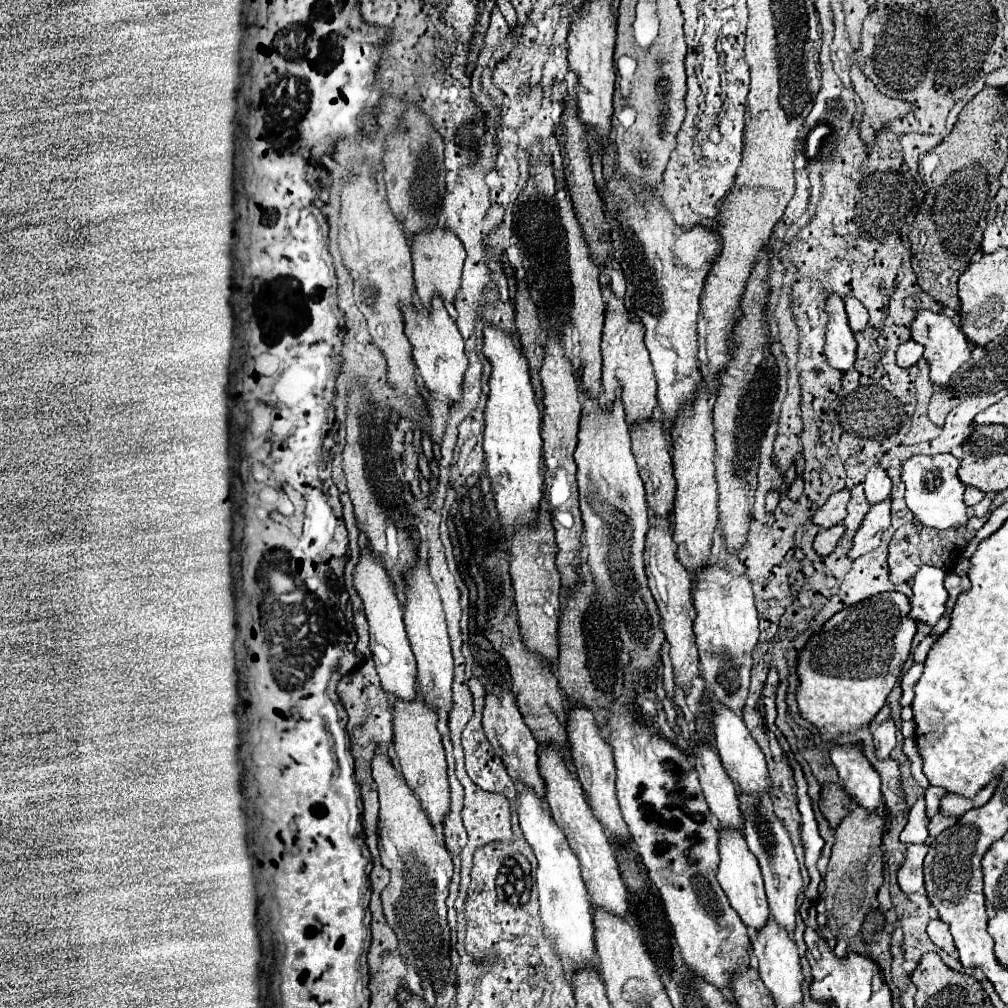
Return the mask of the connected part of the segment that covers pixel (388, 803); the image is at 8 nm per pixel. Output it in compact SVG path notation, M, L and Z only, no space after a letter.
M378 750L374 752L372 758L372 778L376 782L378 790L378 800L380 800L380 818L378 818L378 848L380 848L380 860L382 866L390 870L390 884L382 892L382 906L384 906L384 916L388 924L394 928L400 948L402 948L402 958L418 966L418 972L422 976L430 976L430 982L436 992L442 990L442 976L448 974L450 968L450 928L446 924L446 904L444 900L448 898L448 884L452 878L452 856L446 848L446 844L440 840L436 828L430 824L428 814L422 810L416 794L406 786L406 780L398 766L392 762L390 756L380 754Z

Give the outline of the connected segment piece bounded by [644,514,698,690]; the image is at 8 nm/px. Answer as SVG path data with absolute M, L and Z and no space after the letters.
M650 514L650 528L646 534L646 550L644 550L644 568L648 576L648 588L656 600L658 612L662 616L660 628L666 634L670 648L670 658L674 666L674 680L680 684L684 690L690 686L690 682L698 676L698 650L696 650L696 640L692 632L692 622L694 622L694 606L690 604L690 588L692 580L686 568L680 564L676 556L676 542L672 538L672 520L658 518Z

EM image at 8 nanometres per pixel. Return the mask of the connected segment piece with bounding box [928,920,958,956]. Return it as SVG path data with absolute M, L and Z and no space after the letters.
M932 920L928 924L928 936L944 952L948 952L952 956L958 956L958 952L954 948L954 942L952 942L952 936L950 936L950 928L946 928L946 924L942 924L940 920Z

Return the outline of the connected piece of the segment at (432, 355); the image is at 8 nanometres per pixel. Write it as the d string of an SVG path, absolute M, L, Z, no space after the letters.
M434 294L430 308L418 306L418 304L402 306L402 314L404 314L404 324L406 324L406 336L412 344L412 356L426 388L430 388L432 392L440 390L450 400L450 404L454 404L454 400L460 400L462 396L460 384L462 384L462 376L466 372L468 360L464 354L464 340L448 308L440 300L440 296Z

